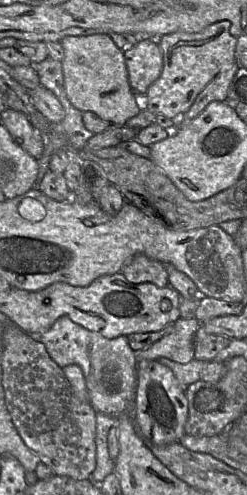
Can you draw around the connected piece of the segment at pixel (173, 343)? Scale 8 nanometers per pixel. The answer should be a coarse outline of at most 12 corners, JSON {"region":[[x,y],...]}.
{"region":[[179,318],[169,334],[136,352],[185,364],[194,358],[195,318]]}

